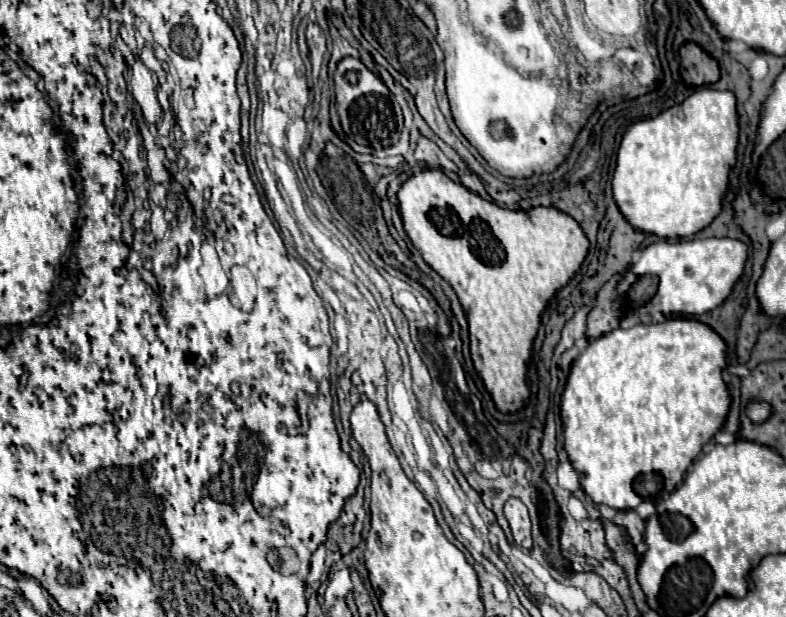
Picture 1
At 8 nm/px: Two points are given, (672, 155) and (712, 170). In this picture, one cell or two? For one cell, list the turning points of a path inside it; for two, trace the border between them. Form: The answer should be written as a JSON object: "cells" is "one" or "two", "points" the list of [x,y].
{"cells":"one","points":[[695,156]]}

